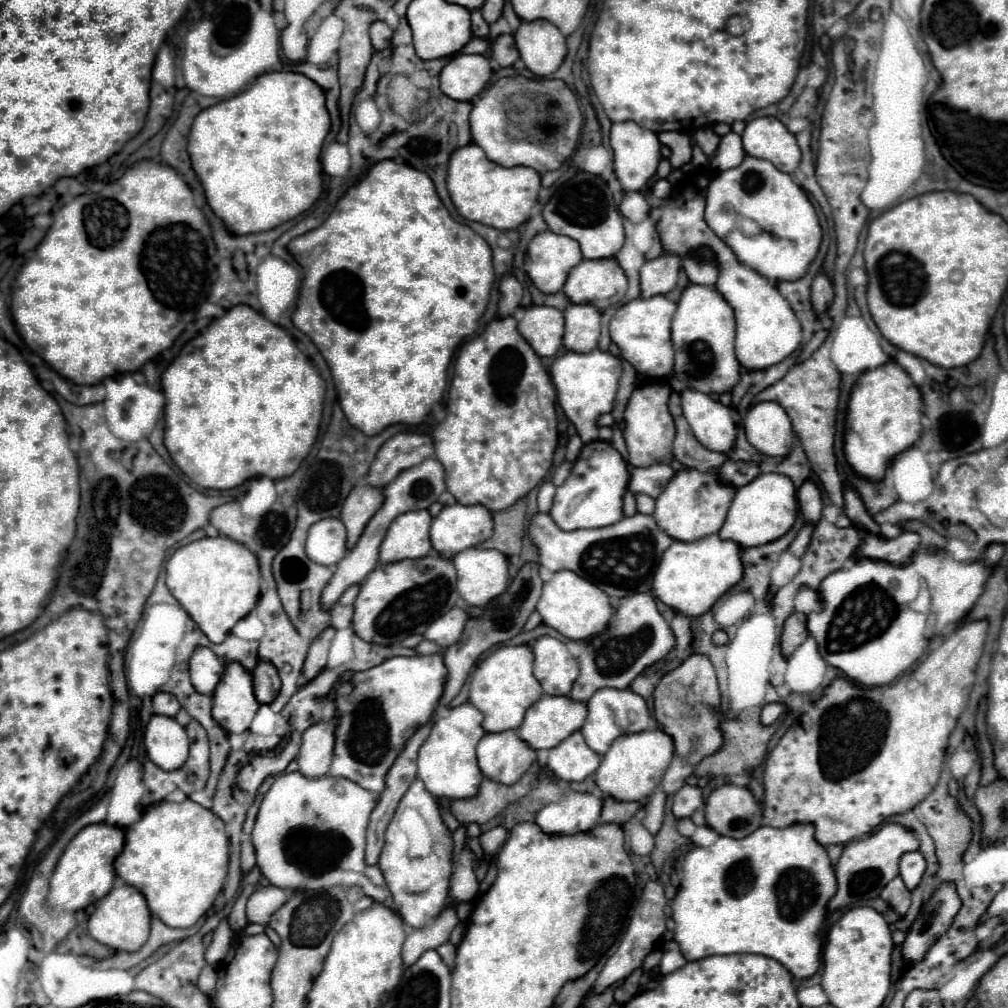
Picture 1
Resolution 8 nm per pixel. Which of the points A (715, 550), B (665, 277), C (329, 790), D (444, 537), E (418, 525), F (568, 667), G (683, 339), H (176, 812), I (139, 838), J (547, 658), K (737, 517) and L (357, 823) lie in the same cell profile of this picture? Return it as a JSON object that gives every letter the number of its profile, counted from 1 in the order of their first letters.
{"A":1,"B":2,"C":3,"D":4,"E":5,"F":6,"G":7,"H":8,"I":8,"J":6,"K":9,"L":3}

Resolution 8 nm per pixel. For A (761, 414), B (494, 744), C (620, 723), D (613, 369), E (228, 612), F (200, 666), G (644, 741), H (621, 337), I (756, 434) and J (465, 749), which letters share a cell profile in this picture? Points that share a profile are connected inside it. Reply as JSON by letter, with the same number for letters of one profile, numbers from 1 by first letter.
{"A":1,"B":2,"C":3,"D":4,"E":5,"F":6,"G":7,"H":8,"I":1,"J":9}

